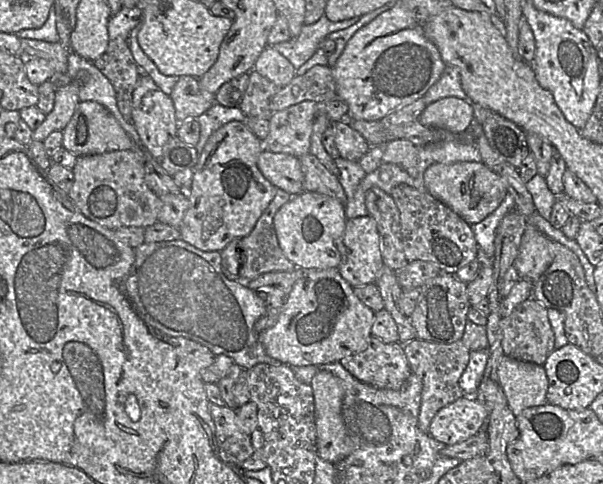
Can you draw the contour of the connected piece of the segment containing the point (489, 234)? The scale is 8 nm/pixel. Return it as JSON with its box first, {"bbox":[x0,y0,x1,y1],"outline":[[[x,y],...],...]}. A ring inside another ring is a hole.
{"bbox":[471,194,515,265],"outline":[[[507,194],[504,200],[502,201],[502,203],[497,207],[495,211],[493,211],[481,222],[471,225],[475,239],[479,246],[479,250],[487,259],[492,259],[492,265],[493,265],[494,252],[495,252],[496,230],[501,220],[505,217],[505,215],[507,215],[514,209],[515,209],[514,199],[510,194]]]}

